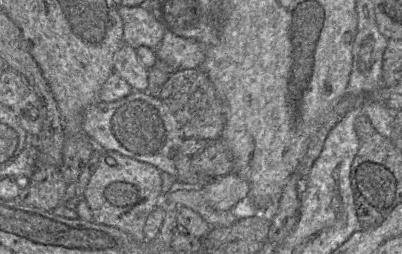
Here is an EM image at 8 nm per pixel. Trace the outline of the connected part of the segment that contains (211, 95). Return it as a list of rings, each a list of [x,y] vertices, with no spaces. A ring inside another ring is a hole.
[[[201,68],[173,72],[162,87],[159,98],[178,122],[184,138],[218,140],[226,123],[226,114],[216,89]]]

